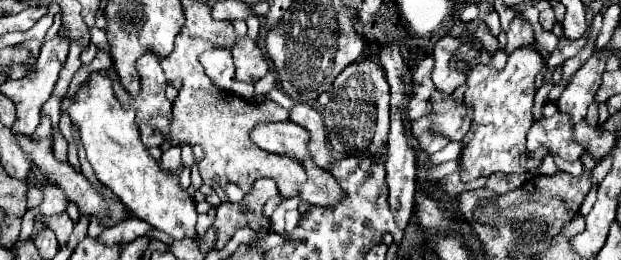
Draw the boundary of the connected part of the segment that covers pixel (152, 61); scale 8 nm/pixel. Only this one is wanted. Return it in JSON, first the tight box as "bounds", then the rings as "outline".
{"bounds":[102,52,172,148],"outline":[[[144,52],[140,58],[138,58],[138,74],[140,74],[140,92],[138,96],[130,96],[122,84],[118,82],[118,72],[114,66],[110,66],[108,70],[102,70],[104,76],[108,76],[114,84],[114,92],[116,92],[116,98],[118,102],[124,106],[124,108],[134,108],[136,110],[136,124],[138,124],[138,132],[142,136],[142,142],[146,148],[150,146],[160,146],[164,140],[168,140],[170,136],[170,120],[172,120],[172,102],[166,98],[166,76],[164,76],[164,70],[162,70],[162,64],[160,64],[160,56],[156,56],[154,52]]]}

